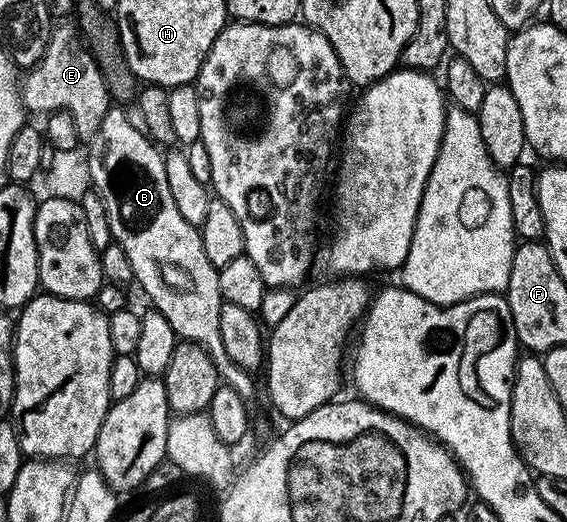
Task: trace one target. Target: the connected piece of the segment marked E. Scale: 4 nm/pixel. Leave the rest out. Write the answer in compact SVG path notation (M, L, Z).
M71 24L53 28L46 51L38 64L33 65L22 77L22 100L29 114L49 115L60 110L69 112L81 142L94 139L102 119L110 108L108 88L102 79L102 71L94 63L77 30Z

